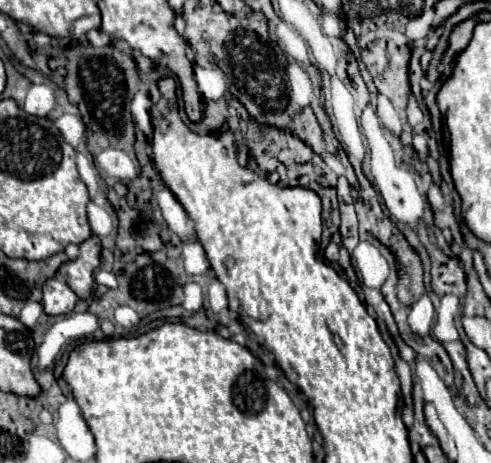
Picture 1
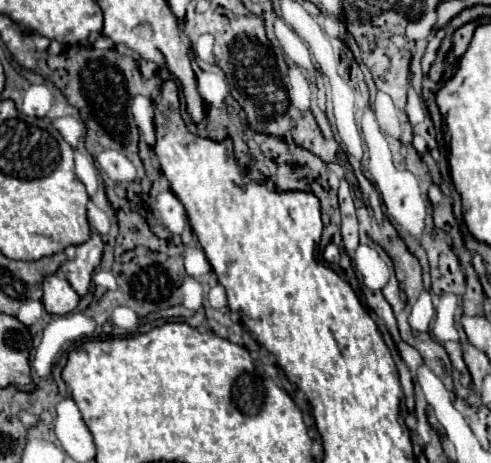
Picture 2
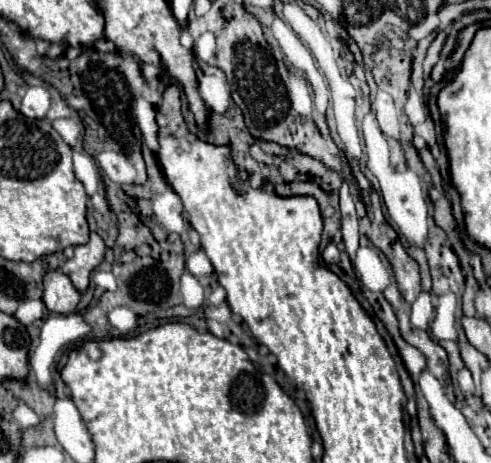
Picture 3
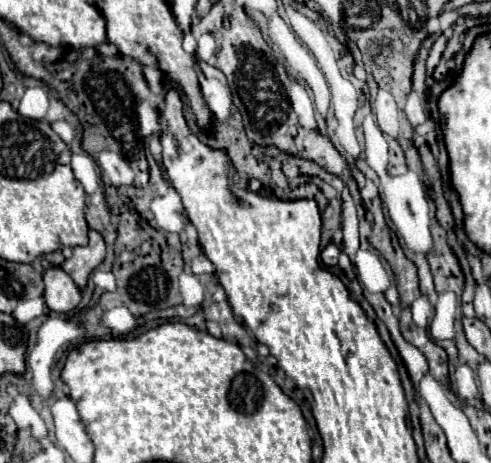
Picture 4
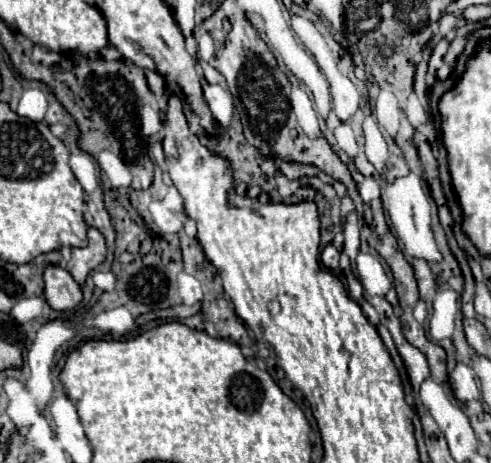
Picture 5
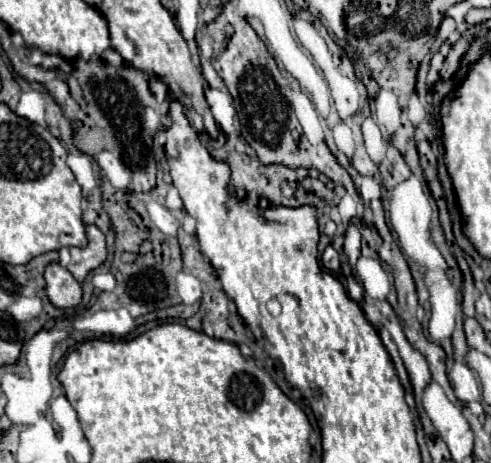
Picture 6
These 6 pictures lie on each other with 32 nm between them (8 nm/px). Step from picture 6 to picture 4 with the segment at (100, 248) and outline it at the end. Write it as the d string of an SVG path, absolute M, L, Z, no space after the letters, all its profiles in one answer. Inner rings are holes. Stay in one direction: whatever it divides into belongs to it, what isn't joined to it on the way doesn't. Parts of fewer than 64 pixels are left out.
M90 230L88 232L88 238L90 242L86 246L78 246L72 250L72 258L66 260L62 264L62 268L72 276L72 280L84 288L86 286L86 280L90 276L90 272L104 260L106 256L106 244L104 244L104 238L102 234L98 234L96 230Z

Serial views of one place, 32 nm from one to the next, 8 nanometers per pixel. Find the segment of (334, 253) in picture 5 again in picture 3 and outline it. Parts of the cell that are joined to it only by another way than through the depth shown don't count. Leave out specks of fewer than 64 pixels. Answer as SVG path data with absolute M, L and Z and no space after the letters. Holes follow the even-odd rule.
M328 244L321 253L321 257L326 265L338 264L340 257L340 250L336 248L336 244Z

